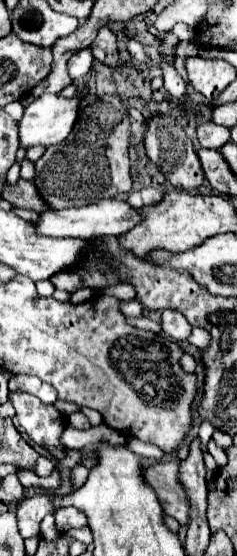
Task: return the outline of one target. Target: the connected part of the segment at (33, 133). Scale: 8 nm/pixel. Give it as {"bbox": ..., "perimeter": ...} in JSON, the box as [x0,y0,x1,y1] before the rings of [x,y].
{"bbox":[18,95,78,147],"perimeter":[[[62,95],[36,97],[24,109],[24,115],[18,123],[20,147],[50,147],[62,143],[76,123],[78,101],[78,97],[64,99]]]}

